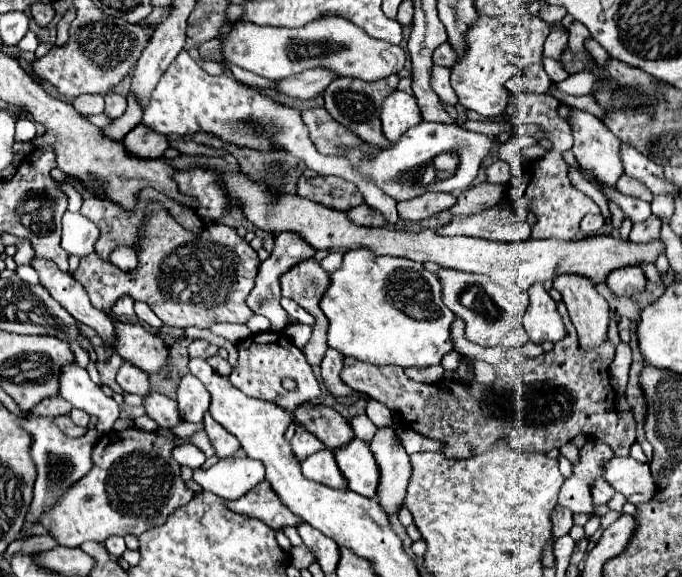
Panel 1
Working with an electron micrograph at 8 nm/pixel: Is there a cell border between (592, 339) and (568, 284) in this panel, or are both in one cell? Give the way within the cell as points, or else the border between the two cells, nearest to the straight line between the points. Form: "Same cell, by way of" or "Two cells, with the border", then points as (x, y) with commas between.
Same cell, by way of (593, 336), (574, 288)

